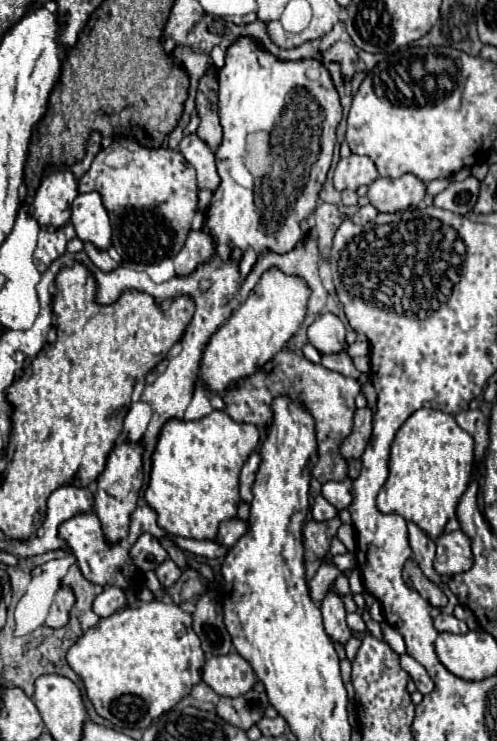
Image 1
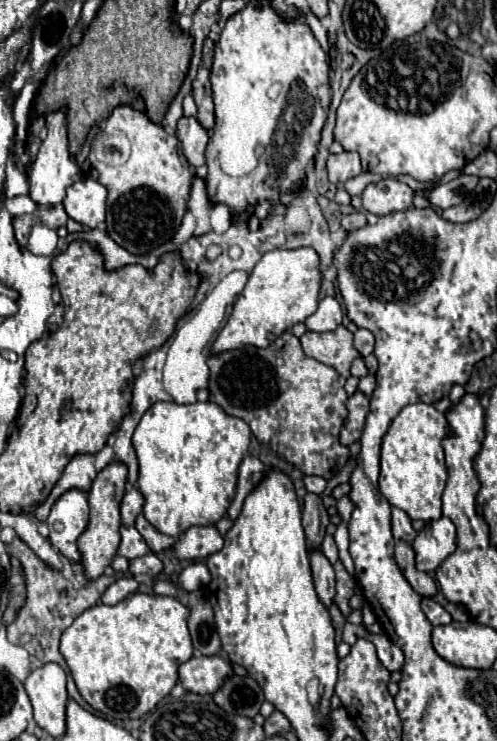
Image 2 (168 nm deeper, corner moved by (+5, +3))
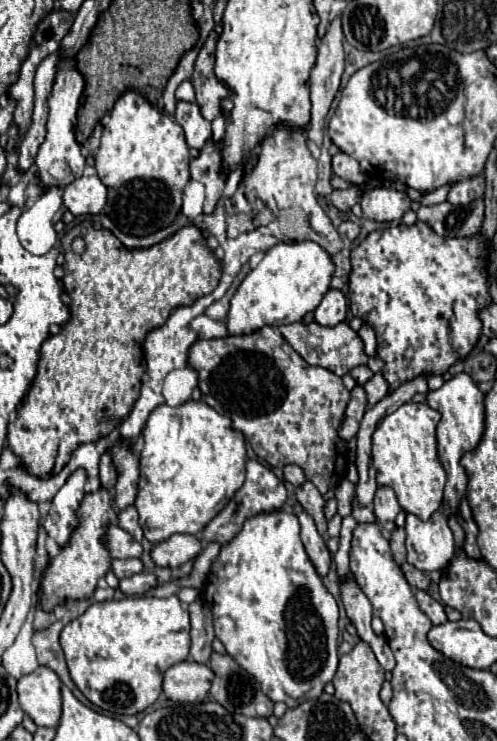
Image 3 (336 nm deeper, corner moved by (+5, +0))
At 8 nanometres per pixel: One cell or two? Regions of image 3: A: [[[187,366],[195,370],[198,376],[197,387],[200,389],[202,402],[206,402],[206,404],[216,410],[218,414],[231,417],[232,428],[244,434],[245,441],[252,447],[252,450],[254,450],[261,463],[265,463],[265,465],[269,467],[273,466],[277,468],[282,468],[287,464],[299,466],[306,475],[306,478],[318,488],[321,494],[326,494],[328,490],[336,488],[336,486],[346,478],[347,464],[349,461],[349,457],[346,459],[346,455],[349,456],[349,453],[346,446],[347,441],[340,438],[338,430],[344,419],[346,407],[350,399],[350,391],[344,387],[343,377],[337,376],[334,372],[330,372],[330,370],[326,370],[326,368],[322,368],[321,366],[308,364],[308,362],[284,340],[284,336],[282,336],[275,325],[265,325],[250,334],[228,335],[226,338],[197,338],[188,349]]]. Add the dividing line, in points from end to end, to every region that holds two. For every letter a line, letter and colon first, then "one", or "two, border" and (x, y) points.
A: one

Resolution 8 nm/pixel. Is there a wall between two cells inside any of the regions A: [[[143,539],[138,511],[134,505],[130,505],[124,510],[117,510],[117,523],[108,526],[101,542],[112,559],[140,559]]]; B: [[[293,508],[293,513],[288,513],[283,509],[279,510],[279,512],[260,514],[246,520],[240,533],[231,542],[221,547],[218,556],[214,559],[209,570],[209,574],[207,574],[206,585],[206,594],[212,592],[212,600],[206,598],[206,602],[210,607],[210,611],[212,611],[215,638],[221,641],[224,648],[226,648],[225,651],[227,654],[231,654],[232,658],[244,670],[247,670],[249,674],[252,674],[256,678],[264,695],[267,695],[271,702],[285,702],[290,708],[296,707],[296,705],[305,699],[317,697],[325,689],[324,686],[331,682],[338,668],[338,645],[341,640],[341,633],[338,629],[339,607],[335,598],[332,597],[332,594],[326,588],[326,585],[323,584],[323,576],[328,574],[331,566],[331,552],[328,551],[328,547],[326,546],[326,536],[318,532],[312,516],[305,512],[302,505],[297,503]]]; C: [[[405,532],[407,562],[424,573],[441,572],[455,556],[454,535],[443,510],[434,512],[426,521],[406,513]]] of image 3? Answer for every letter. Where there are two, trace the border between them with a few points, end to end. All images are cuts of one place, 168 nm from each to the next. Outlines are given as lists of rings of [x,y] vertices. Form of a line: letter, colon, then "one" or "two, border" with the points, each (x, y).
A: two, border (116, 525), (125, 529), (140, 543)
B: two, border (293, 512), (299, 524), (299, 537), (303, 548), (309, 560), (322, 577)
C: one

